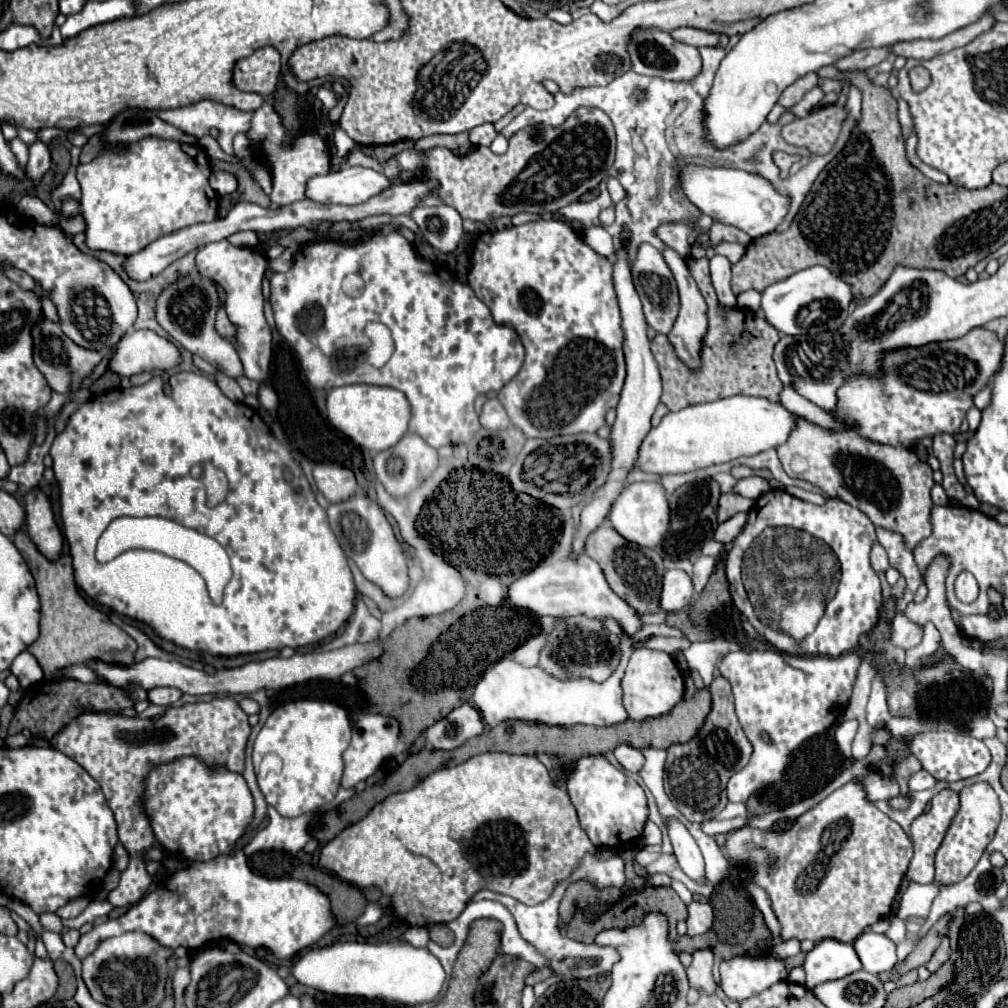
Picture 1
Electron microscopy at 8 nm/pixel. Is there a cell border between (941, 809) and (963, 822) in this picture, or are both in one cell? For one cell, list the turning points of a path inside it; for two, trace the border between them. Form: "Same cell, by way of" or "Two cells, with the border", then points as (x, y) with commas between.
Two cells, with the border (933, 882), (935, 877), (935, 856), (948, 832), (949, 826), (952, 824), (953, 818), (957, 815), (957, 810), (960, 808), (959, 793)

